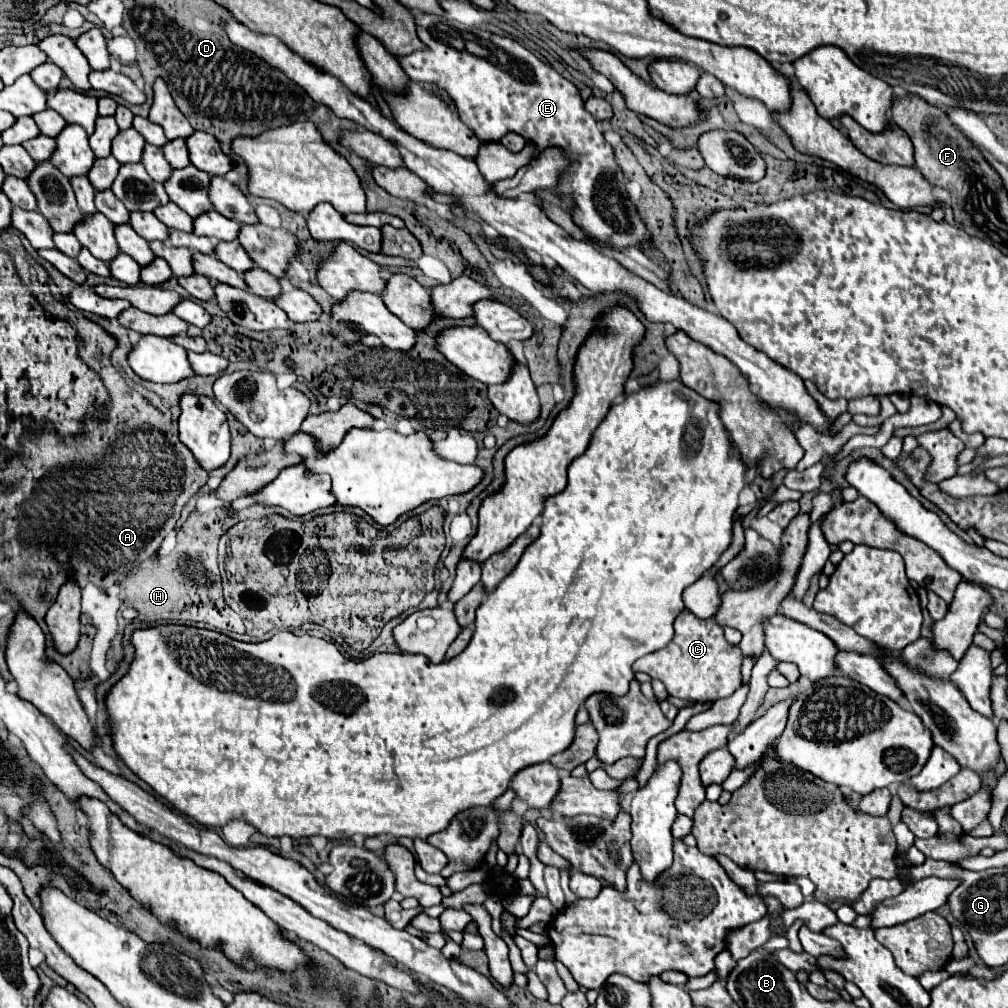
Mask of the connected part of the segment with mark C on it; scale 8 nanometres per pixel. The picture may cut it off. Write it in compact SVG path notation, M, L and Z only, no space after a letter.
M683 610L675 620L673 640L661 650L639 658L633 670L661 680L671 696L693 702L715 702L731 696L741 686L741 662L743 654L739 646L731 646L725 640L721 626L713 618L701 620L689 610Z

